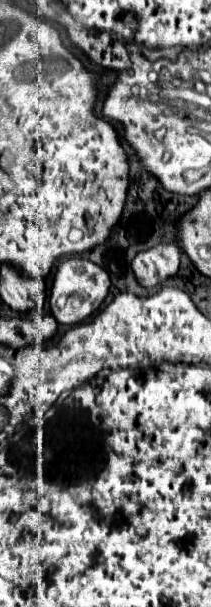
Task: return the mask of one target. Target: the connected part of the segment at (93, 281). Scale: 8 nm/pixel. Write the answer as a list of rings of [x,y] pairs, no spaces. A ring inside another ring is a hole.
[[[71,257],[65,259],[53,279],[53,287],[51,287],[51,313],[57,319],[57,323],[63,325],[77,325],[83,323],[85,319],[89,319],[105,301],[107,293],[111,287],[111,279],[109,273],[103,271],[99,265],[91,263],[89,259],[81,259],[81,257]]]

